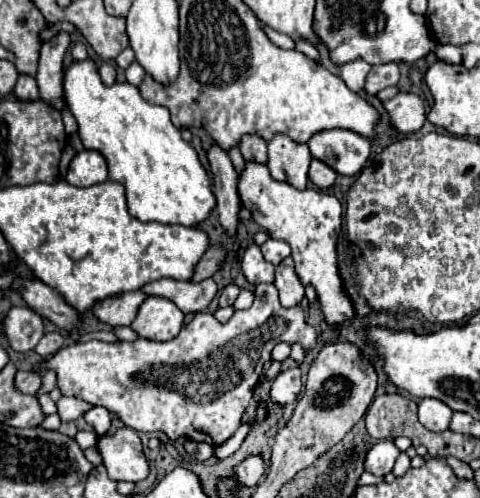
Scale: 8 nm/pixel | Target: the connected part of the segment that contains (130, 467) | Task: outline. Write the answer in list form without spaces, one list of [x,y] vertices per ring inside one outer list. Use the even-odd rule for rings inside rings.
[[[130,428],[118,430],[114,436],[104,436],[98,440],[98,450],[104,458],[108,476],[116,482],[140,482],[150,474],[148,460],[142,452],[142,442],[138,434]]]

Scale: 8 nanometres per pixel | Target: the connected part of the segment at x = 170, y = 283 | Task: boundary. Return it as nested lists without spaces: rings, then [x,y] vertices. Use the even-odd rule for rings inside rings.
[[[162,278],[158,282],[146,284],[142,290],[148,296],[170,298],[184,314],[198,314],[208,308],[208,304],[218,292],[218,286],[212,278],[202,282],[182,282],[182,280]]]

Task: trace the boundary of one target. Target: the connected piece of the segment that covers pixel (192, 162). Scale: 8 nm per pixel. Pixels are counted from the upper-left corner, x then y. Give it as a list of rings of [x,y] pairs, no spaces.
[[[92,58],[72,62],[64,72],[64,98],[78,122],[86,150],[100,152],[108,162],[108,178],[124,184],[130,214],[140,222],[196,226],[216,206],[210,178],[196,150],[182,140],[164,106],[154,106],[128,82],[106,86]]]

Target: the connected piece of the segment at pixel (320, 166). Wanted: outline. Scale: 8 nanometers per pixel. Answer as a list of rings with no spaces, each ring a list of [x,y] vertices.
[[[316,158],[310,162],[310,170],[308,170],[308,178],[314,186],[318,186],[320,190],[328,190],[334,184],[334,170],[330,170],[324,162],[318,162]]]

